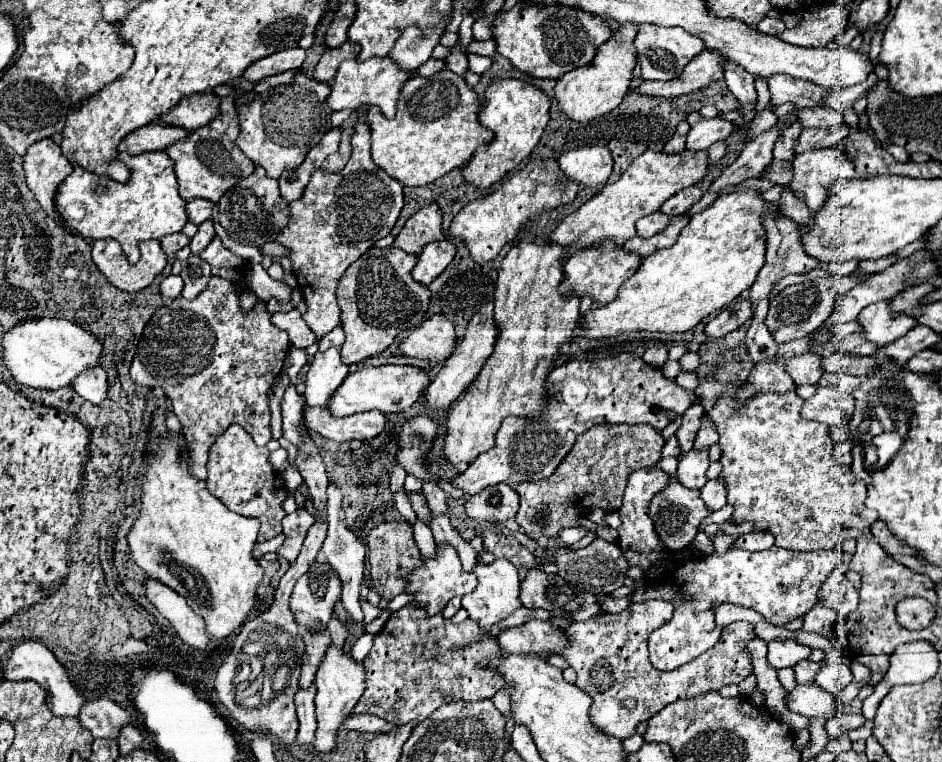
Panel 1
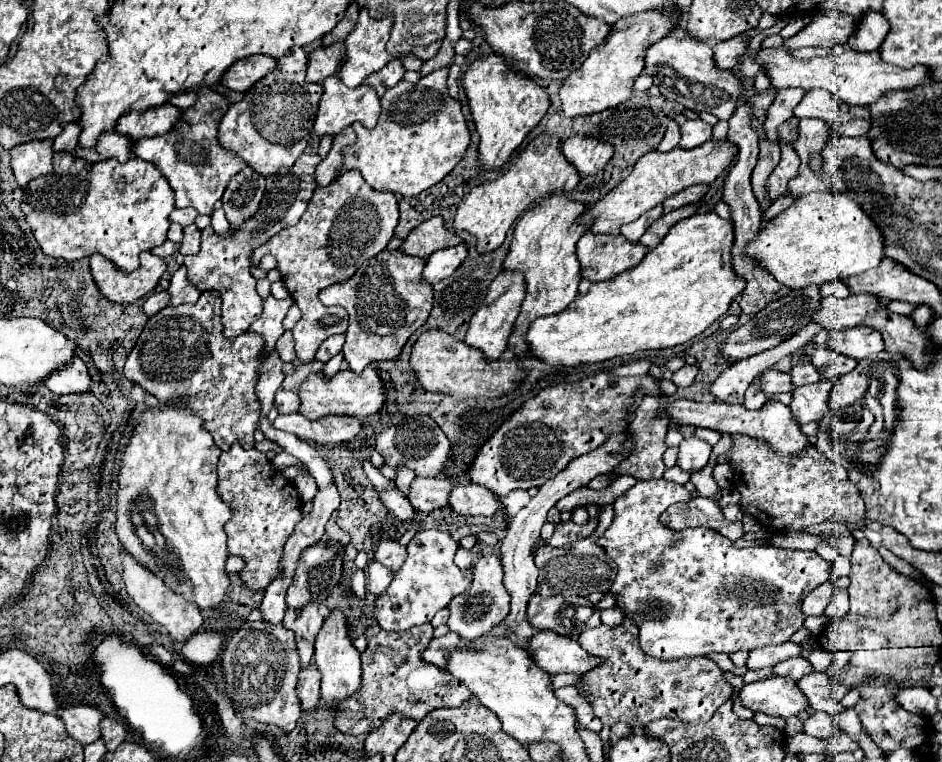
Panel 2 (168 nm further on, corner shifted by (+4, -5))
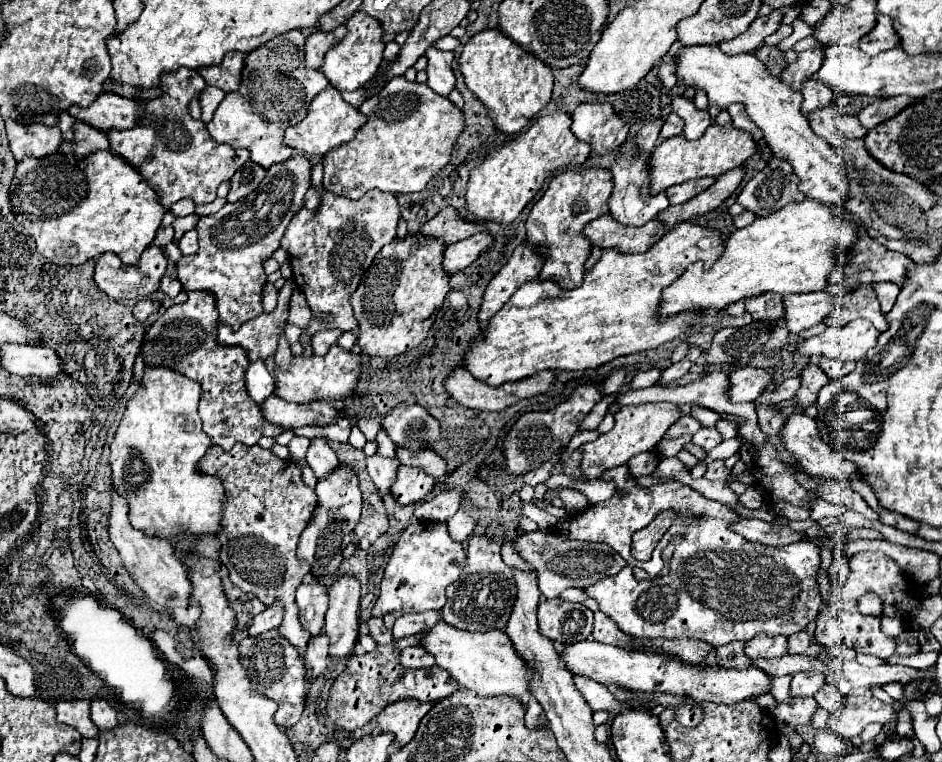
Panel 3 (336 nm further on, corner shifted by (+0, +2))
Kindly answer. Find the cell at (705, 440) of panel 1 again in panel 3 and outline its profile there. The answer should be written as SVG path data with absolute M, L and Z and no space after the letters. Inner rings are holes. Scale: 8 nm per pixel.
M691 404L691 416L695 420L699 420L701 426L715 426L717 420L719 420L717 412L713 412L709 408L703 408L703 406L695 406L695 404Z

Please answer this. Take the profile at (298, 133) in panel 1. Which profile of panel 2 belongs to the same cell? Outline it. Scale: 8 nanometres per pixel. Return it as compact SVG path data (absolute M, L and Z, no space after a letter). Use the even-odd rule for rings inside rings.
M295 47L291 55L279 59L279 67L273 73L257 81L239 103L233 103L219 123L221 145L245 159L263 177L277 173L281 167L291 167L309 147L323 87L307 83L305 71L307 57L301 47Z

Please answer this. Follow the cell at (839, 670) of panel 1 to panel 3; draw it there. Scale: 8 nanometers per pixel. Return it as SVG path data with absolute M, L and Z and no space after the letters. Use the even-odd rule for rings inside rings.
M797 672L791 676L791 696L813 696L825 682L821 672Z

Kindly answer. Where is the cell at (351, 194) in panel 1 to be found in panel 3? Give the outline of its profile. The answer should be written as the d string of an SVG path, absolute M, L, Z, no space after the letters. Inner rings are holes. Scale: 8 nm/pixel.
M379 190L367 192L357 202L325 192L317 212L303 208L301 212L297 212L297 216L293 216L281 240L281 246L289 252L293 280L297 288L305 294L307 306L313 314L307 328L309 338L319 330L357 328L349 296L359 286L361 276L371 266L377 252L385 244L395 240L395 228L399 218L399 204L395 196ZM321 314L329 314L329 318L323 318Z

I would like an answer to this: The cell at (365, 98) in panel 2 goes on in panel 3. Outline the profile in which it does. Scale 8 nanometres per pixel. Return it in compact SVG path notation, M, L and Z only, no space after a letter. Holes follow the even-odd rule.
M329 86L319 96L315 96L315 100L311 102L311 108L309 108L307 116L301 122L297 122L295 126L287 128L287 132L283 136L283 144L291 146L297 152L303 152L307 158L311 158L311 156L323 156L331 148L353 140L355 132L365 122L367 122L367 116L363 116L361 112L357 112L351 104L347 104L341 98L341 94L335 88Z

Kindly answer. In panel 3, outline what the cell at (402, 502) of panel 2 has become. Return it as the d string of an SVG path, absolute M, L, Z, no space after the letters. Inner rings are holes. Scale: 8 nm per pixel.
M373 454L373 456L367 458L367 472L381 492L391 488L393 480L395 480L397 466L399 466L397 458L385 458L385 456L379 456L379 454Z

